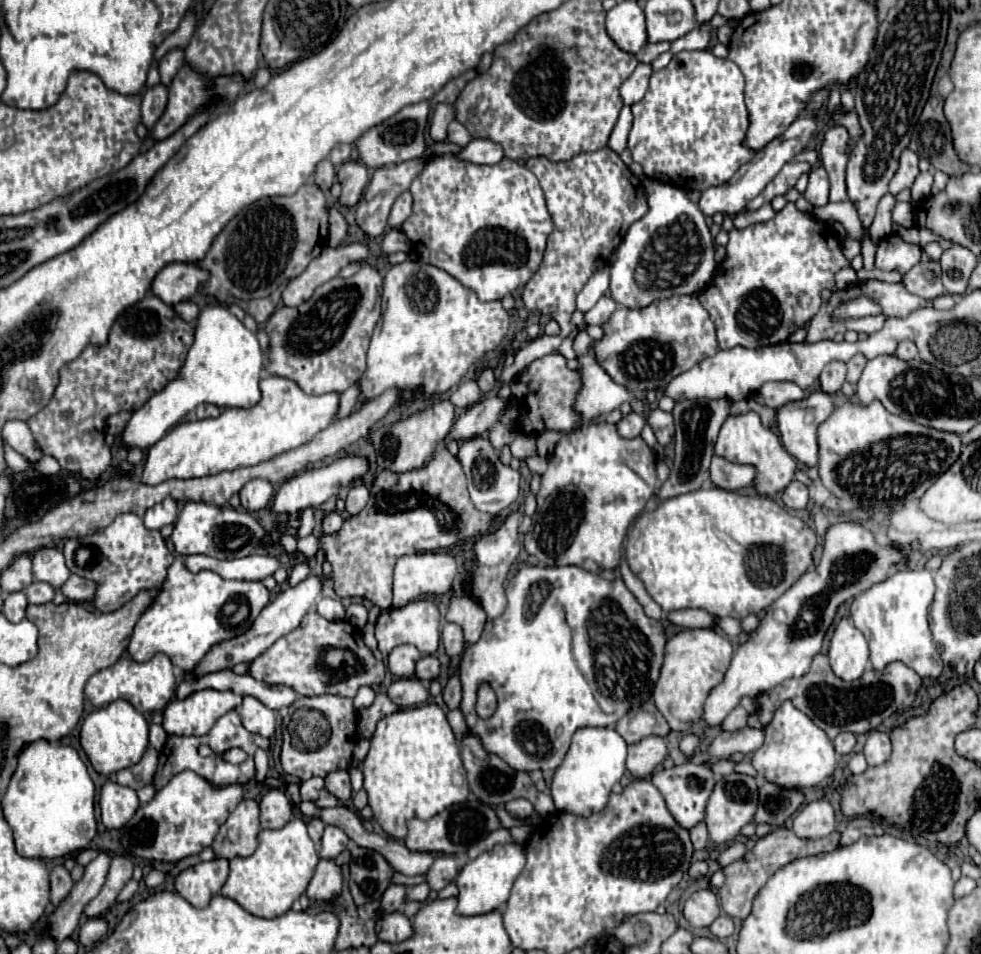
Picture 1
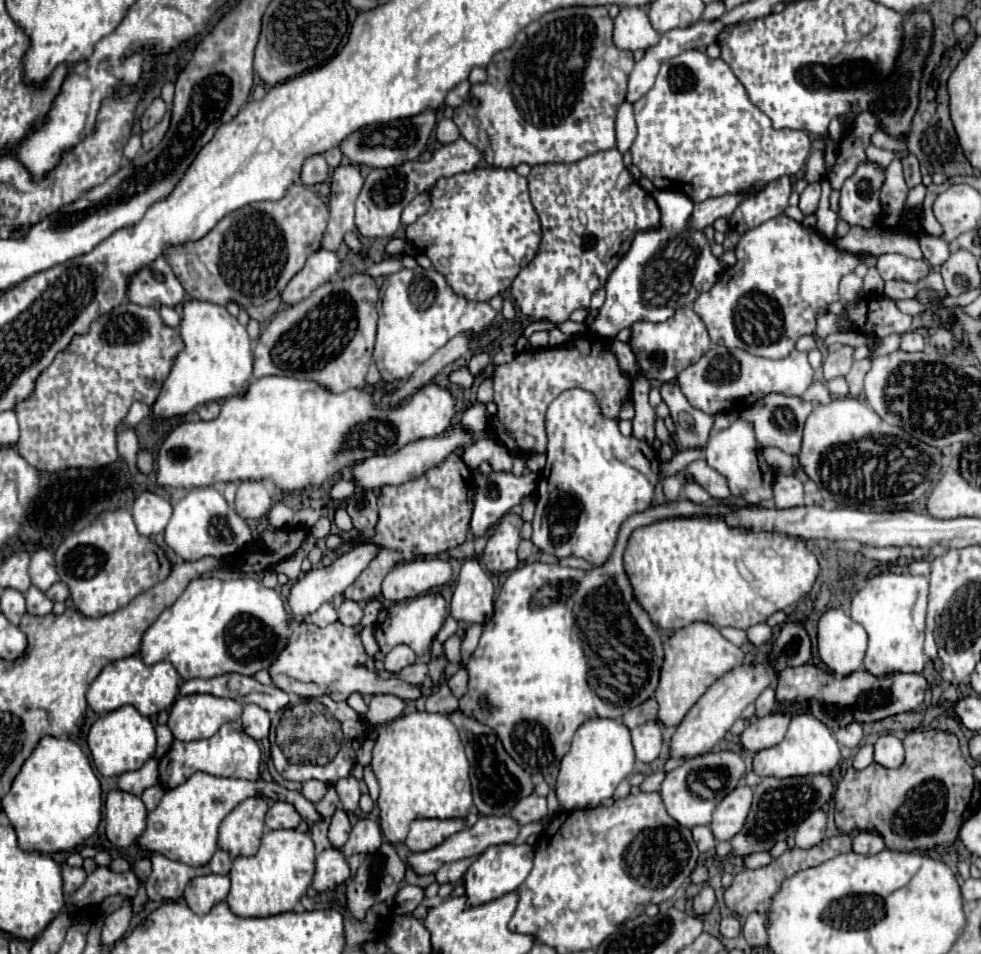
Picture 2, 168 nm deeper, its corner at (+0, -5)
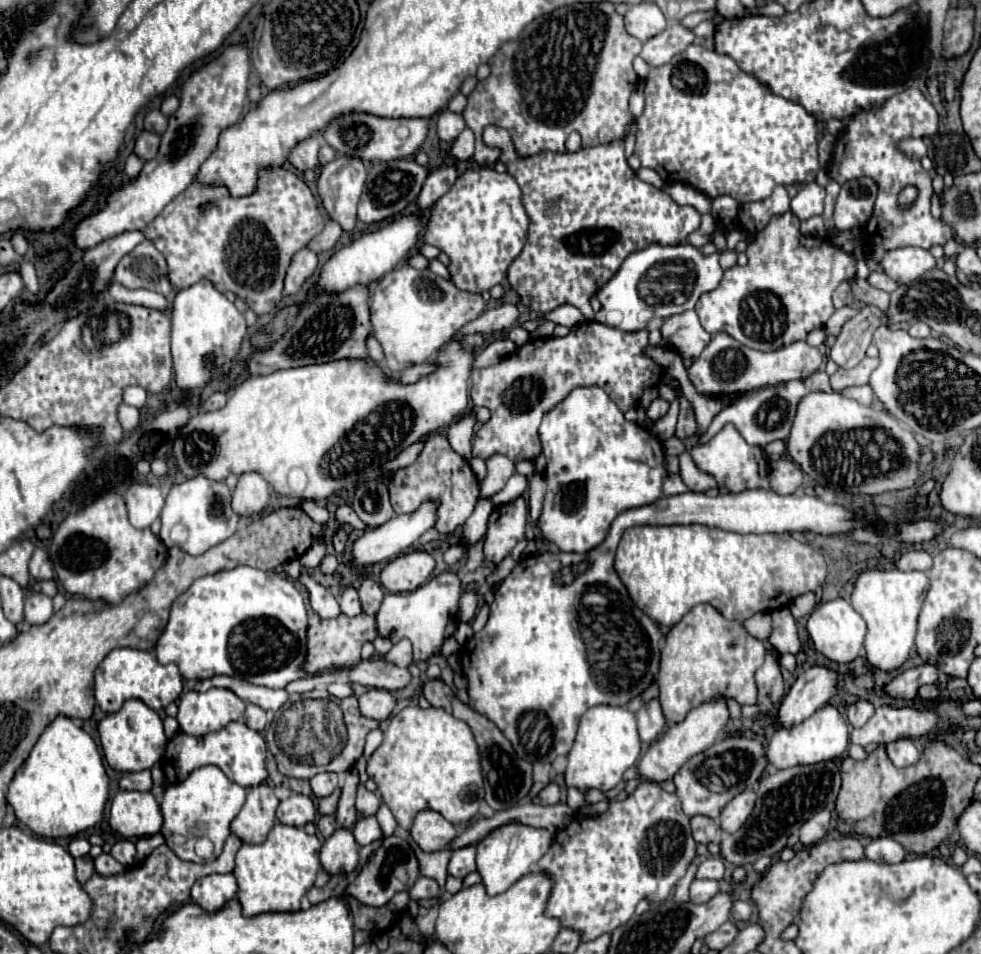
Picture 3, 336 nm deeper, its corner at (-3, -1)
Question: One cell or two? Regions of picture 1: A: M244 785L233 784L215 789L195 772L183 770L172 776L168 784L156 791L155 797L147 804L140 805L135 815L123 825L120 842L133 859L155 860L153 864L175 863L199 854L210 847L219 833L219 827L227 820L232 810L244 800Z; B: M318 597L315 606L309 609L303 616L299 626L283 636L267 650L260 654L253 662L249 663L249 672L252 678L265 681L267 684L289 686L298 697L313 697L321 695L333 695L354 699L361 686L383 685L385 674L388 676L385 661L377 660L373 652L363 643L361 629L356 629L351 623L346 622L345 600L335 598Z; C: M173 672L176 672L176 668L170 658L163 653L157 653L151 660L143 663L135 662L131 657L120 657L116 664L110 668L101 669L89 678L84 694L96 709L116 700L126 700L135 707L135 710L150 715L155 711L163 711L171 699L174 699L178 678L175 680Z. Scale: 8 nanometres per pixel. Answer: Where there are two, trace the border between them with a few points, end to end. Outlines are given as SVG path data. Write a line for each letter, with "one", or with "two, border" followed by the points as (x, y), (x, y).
A: one
B: two, border (315, 606), (328, 619), (344, 619)
C: one

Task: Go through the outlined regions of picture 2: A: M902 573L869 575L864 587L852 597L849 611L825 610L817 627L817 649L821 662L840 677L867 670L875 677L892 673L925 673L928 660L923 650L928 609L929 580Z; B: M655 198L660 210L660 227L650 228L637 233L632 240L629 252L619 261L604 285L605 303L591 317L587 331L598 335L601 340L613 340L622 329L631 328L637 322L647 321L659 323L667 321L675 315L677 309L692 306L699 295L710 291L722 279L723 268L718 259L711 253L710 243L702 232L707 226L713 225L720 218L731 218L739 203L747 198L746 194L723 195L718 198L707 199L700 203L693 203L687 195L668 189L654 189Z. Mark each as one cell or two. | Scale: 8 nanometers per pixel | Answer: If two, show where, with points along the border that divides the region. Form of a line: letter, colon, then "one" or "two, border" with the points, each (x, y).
A: two, border (849, 611), (849, 615), (867, 635), (867, 645), (862, 660), (863, 668)
B: two, border (693, 203), (688, 225), (701, 231)

